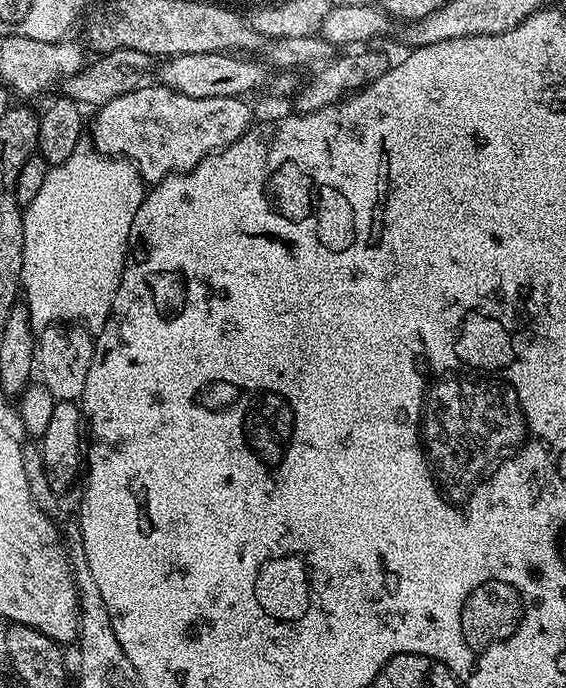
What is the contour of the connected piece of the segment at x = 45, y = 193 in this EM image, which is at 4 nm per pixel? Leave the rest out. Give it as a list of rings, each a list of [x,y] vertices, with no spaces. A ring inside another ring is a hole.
[[[77,150],[68,161],[49,167],[42,190],[38,190],[34,202],[24,208],[22,296],[28,305],[28,316],[37,329],[59,320],[76,320],[72,322],[79,322],[88,330],[107,325],[124,273],[130,226],[134,226],[134,214],[138,214],[145,195],[145,182],[131,160],[101,155],[95,150]]]

